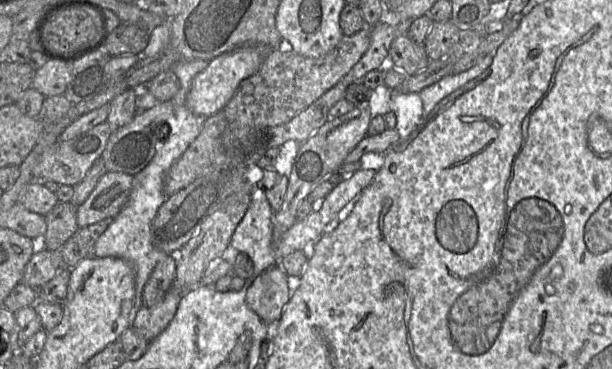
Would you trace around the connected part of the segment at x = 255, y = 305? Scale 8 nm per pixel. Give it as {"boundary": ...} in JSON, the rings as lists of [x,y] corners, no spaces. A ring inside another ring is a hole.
{"boundary":[[[275,264],[256,276],[246,292],[248,307],[269,325],[280,319],[290,300],[287,274]]]}

